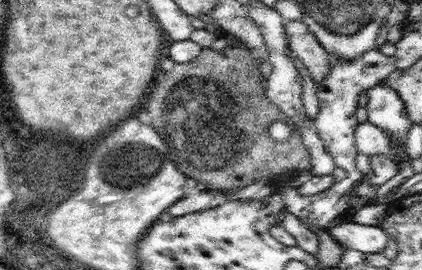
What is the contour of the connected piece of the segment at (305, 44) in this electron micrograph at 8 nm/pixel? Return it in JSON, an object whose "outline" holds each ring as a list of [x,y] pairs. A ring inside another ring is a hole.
{"outline":[[[301,19],[285,21],[285,37],[287,37],[287,47],[303,61],[313,81],[323,79],[329,73],[331,55],[323,49],[317,37],[309,31],[305,21]]]}

